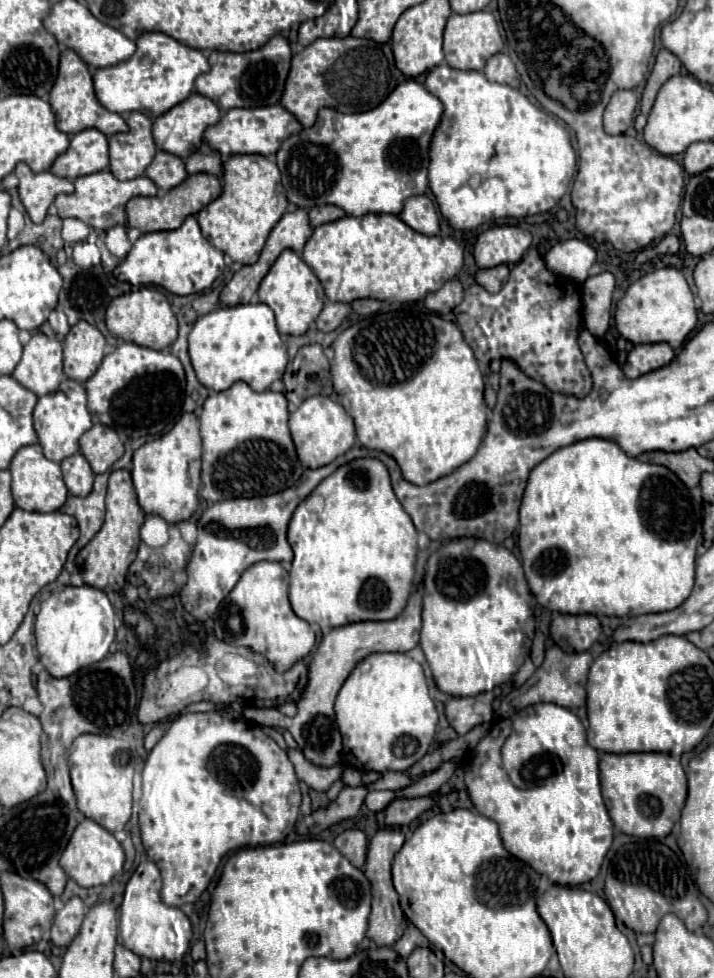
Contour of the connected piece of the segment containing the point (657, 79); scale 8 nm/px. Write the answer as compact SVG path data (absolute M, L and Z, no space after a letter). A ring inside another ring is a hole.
M661 50L657 54L657 60L655 60L655 66L647 78L647 84L645 84L645 90L643 90L643 96L641 96L641 114L649 114L651 106L653 106L653 100L657 96L657 90L675 74L681 72L681 62L675 54L671 54L669 50Z

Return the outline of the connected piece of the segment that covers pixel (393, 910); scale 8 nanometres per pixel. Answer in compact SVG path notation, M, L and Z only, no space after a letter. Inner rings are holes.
M379 830L371 838L371 846L367 852L367 864L365 864L365 876L371 880L371 892L373 892L373 910L369 916L367 926L367 938L375 942L377 946L393 946L403 933L406 926L405 915L399 905L398 894L391 882L391 864L395 854L403 846L403 832L401 830Z

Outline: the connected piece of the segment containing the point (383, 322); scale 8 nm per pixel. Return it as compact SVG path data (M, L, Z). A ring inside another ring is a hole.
M411 306L411 308L403 308L403 310L395 310L395 312L379 312L375 316L363 318L355 324L351 324L347 330L343 330L337 340L333 342L333 350L335 350L335 358L331 362L331 376L333 376L333 388L337 394L337 402L349 412L349 416L353 418L355 426L357 426L357 440L361 442L363 448L369 450L379 450L385 452L389 456L393 456L403 472L403 478L411 484L429 484L441 476L447 476L449 472L453 472L455 468L459 468L461 464L465 464L479 448L481 438L485 434L485 424L487 424L487 406L484 400L484 377L479 370L479 364L473 356L473 350L469 348L469 344L465 344L463 332L453 324L443 320L437 314L431 314L427 308L423 306Z

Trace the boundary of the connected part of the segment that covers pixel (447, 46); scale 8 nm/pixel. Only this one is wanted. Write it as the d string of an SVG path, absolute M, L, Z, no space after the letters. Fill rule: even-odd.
M489 10L449 16L445 26L445 36L443 36L443 54L449 66L457 70L483 70L487 58L501 50L503 50L503 40L501 40L495 16Z

